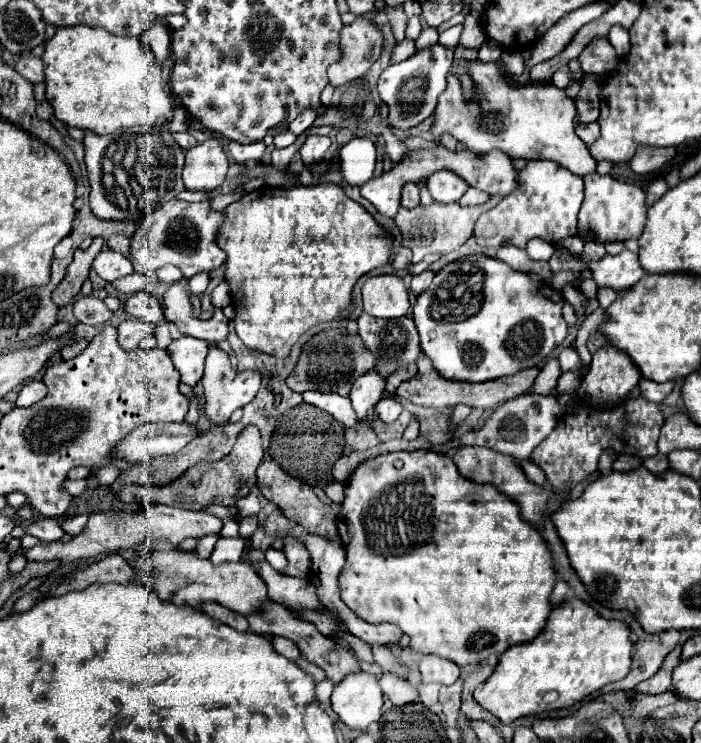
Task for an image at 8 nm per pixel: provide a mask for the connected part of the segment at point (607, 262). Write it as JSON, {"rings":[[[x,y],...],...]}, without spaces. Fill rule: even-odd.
{"rings":[[[622,250],[616,256],[606,254],[602,260],[592,262],[590,270],[598,286],[608,286],[616,292],[632,288],[644,276],[644,270],[638,262],[638,254],[630,250]]]}

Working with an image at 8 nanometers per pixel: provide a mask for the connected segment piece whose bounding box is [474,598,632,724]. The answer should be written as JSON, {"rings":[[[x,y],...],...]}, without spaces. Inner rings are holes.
{"rings":[[[572,598],[550,612],[544,630],[532,642],[516,644],[500,656],[490,678],[474,690],[474,700],[502,724],[570,708],[602,686],[622,680],[630,672],[630,652],[630,628],[626,624],[600,618],[594,608]]]}

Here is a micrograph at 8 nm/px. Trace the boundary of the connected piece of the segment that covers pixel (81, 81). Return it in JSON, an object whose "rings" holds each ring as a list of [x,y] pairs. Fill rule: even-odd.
{"rings":[[[58,28],[42,54],[46,64],[46,100],[66,126],[92,130],[100,136],[130,126],[164,126],[172,120],[170,90],[160,78],[160,66],[144,50],[140,38],[116,36],[104,28]]]}

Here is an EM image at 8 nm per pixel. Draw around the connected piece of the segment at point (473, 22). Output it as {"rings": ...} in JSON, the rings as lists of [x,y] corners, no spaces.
{"rings":[[[468,12],[462,26],[464,26],[464,30],[462,30],[462,36],[460,36],[458,44],[464,46],[464,48],[480,50],[482,42],[486,40],[486,34],[484,34],[482,24],[480,24],[480,12]]]}

